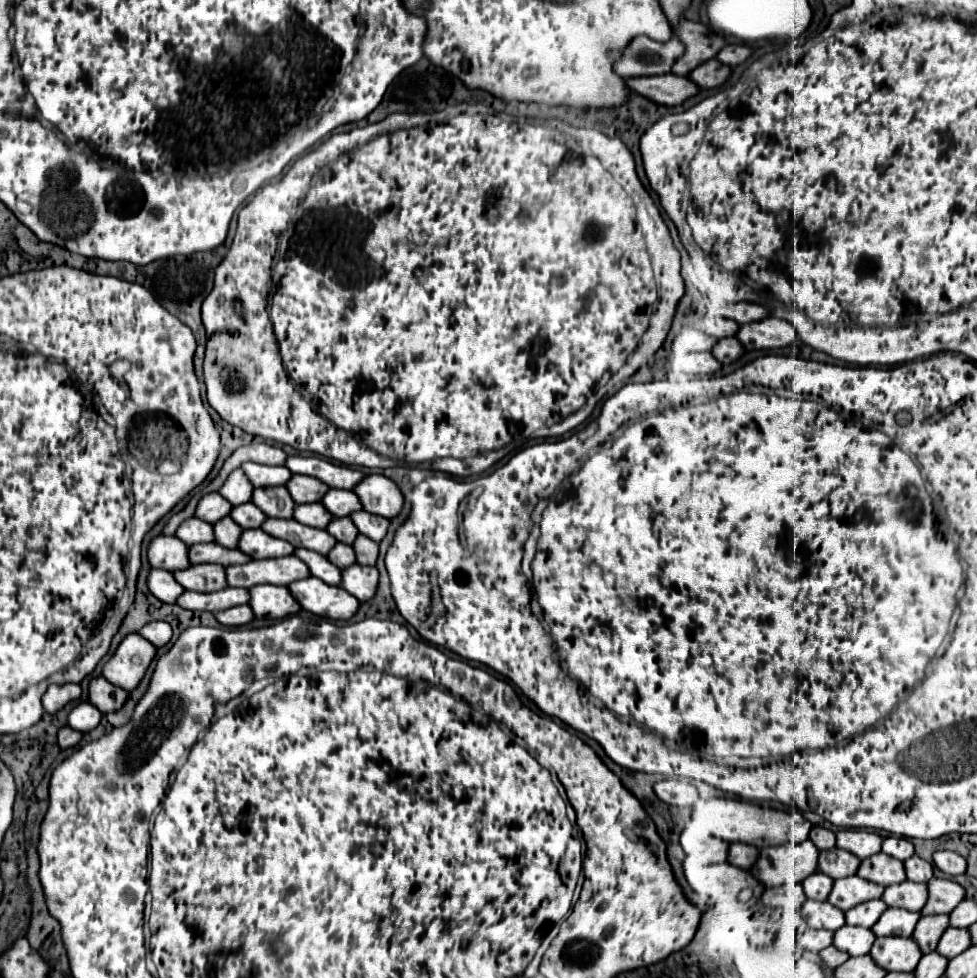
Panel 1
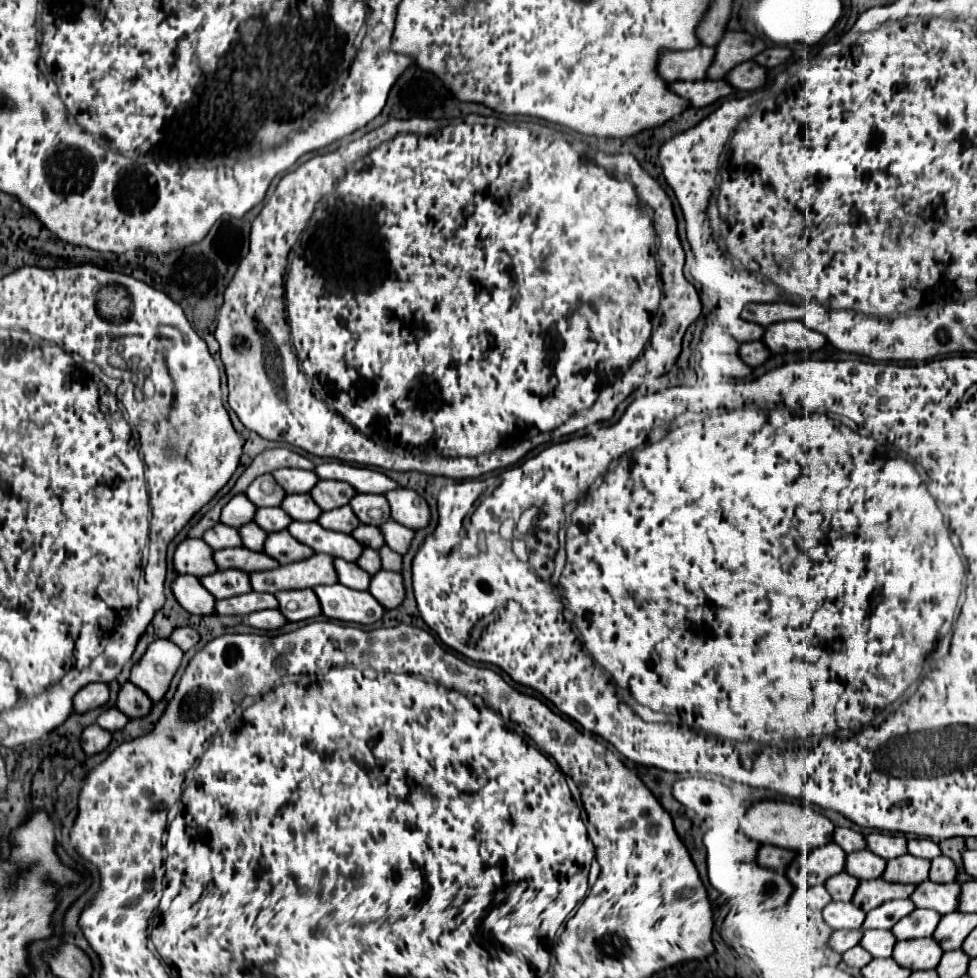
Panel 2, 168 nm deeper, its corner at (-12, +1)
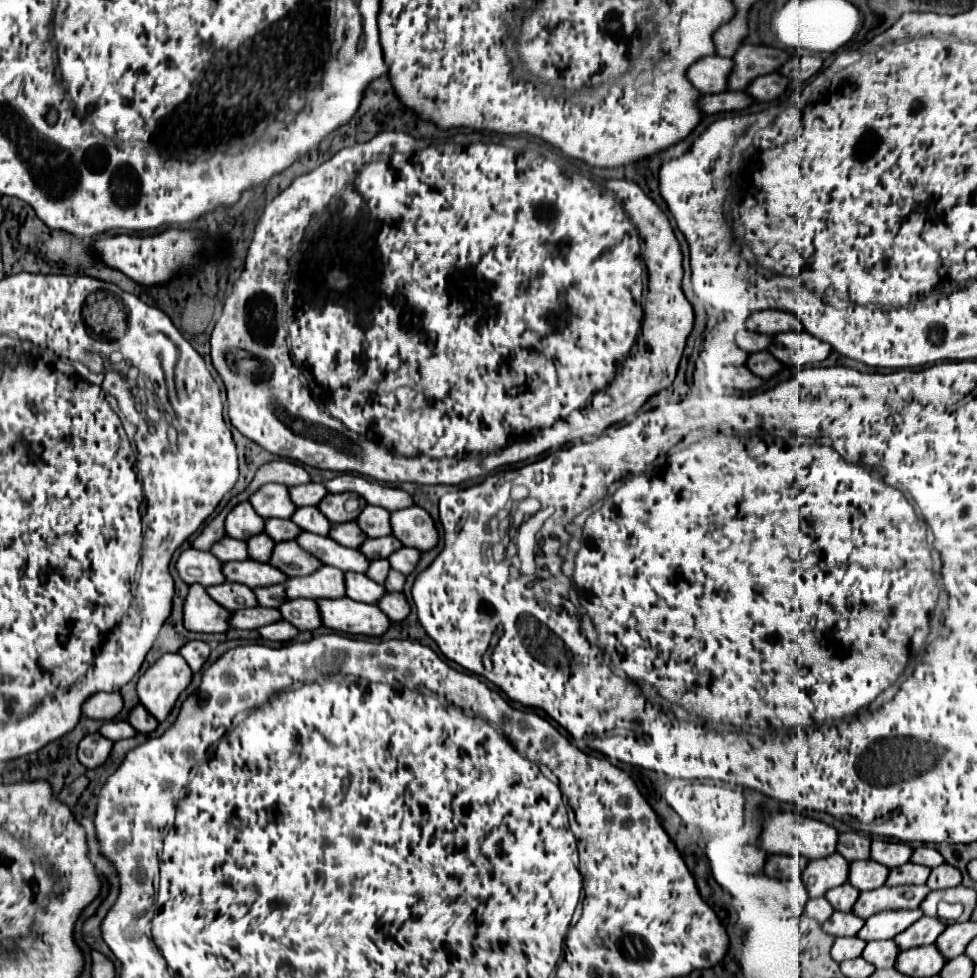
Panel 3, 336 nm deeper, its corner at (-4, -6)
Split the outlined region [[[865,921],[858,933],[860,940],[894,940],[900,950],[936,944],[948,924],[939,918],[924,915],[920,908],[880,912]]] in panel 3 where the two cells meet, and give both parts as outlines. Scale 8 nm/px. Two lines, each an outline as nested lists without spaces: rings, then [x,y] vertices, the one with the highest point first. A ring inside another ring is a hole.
[[[922,909],[889,910],[876,913],[869,919],[858,933],[860,940],[869,942],[874,940],[894,940],[896,935],[903,933],[911,925],[924,916]]]
[[[924,915],[919,921],[894,937],[894,942],[900,950],[908,950],[923,945],[936,944],[938,936],[947,929],[947,922]]]

